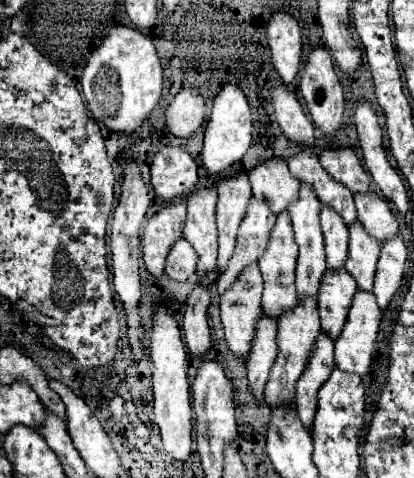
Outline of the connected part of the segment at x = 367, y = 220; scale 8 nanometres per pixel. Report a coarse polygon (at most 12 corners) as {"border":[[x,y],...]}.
{"border":[[358,193],[358,221],[380,245],[398,235],[398,219],[384,197]]}

